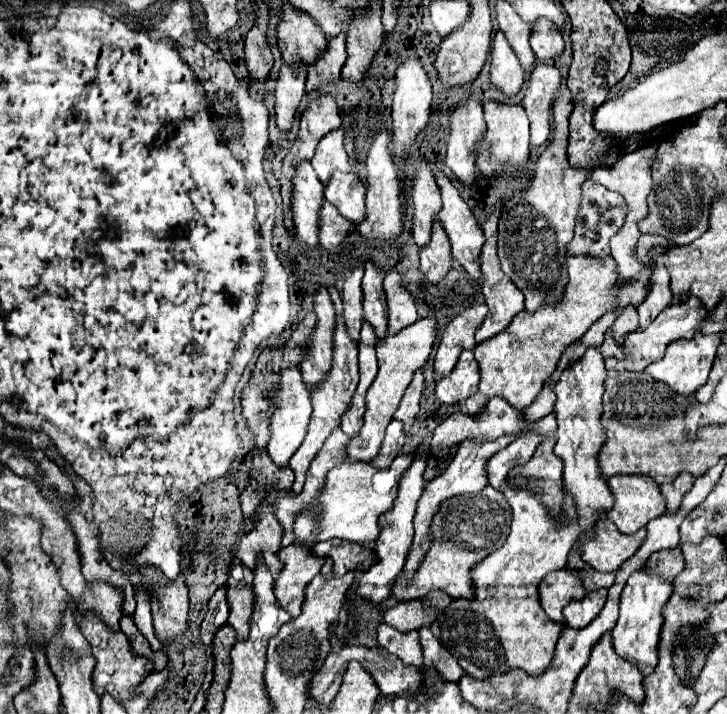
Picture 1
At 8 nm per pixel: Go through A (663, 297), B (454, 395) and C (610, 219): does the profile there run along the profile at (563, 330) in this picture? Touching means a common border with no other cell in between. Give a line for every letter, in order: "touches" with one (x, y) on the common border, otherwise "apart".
A: touches (646, 286)
B: touches (478, 372)
C: touches (592, 257)

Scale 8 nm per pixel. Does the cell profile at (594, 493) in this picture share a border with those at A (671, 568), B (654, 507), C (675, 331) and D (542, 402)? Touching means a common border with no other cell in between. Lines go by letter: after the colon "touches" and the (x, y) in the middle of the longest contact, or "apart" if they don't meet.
A: apart
B: touches (611, 495)
C: touches (602, 358)
D: touches (554, 398)

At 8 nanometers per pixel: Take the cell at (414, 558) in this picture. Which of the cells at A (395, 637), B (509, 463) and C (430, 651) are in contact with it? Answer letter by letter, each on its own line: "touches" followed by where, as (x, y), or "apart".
A: apart
B: touches (493, 455)
C: apart

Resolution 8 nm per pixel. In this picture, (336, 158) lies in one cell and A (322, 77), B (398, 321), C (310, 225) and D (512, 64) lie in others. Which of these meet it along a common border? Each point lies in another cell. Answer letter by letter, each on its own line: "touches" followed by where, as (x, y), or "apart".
A: apart
B: apart
C: touches (316, 173)
D: apart

